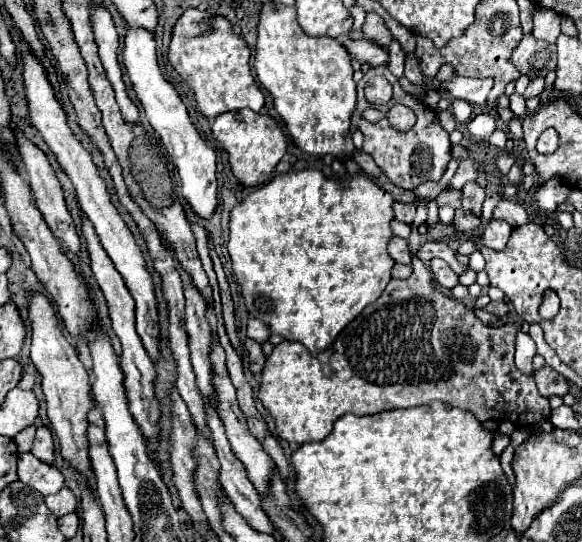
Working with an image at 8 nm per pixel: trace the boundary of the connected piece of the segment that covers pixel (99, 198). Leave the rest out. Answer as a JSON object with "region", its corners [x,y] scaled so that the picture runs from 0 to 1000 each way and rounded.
{"region":[[[38,83],[38,90],[41,90],[38,94],[38,116],[41,116],[41,153],[45,153],[45,179],[48,179],[48,197],[52,197],[52,223],[72,245],[72,253],[82,264],[86,279],[96,286],[100,301],[117,319],[120,334],[127,338],[134,375],[137,375],[141,389],[158,408],[158,415],[165,423],[165,434],[172,437],[175,456],[182,459],[182,467],[192,478],[203,504],[213,511],[216,530],[220,530],[220,537],[227,541],[227,548],[234,555],[234,607],[237,607],[237,618],[241,618],[241,625],[247,633],[247,644],[254,648],[261,666],[275,666],[275,629],[278,629],[278,622],[275,622],[275,607],[271,607],[275,603],[271,600],[271,555],[268,555],[268,541],[265,541],[261,507],[251,496],[247,470],[244,470],[241,456],[234,452],[234,441],[230,441],[227,426],[220,423],[220,415],[210,408],[199,382],[192,378],[182,338],[172,327],[168,308],[162,304],[155,282],[141,271],[141,264],[127,253],[124,238],[117,234],[113,208],[110,208],[103,186],[96,183],[96,175],[89,168],[89,157],[86,157],[86,149],[79,142],[76,124],[48,94],[45,83]]]}

